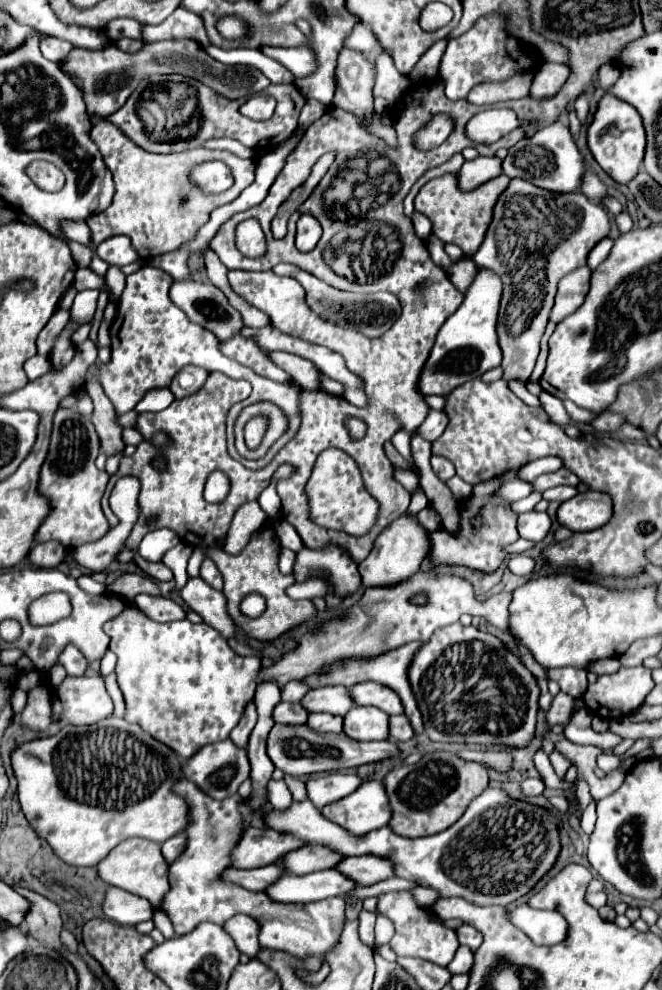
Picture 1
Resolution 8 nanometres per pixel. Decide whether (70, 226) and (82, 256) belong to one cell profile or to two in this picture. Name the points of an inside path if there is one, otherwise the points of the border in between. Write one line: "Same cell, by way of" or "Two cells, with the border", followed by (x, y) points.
Two cells, with the border (68, 240), (76, 241), (77, 243), (83, 244), (84, 246), (90, 247), (92, 250), (94, 250)

